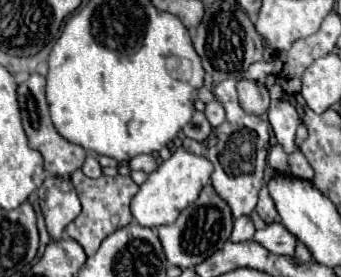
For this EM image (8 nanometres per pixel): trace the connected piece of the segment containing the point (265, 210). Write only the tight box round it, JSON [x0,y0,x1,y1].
[257,186,277,224]

